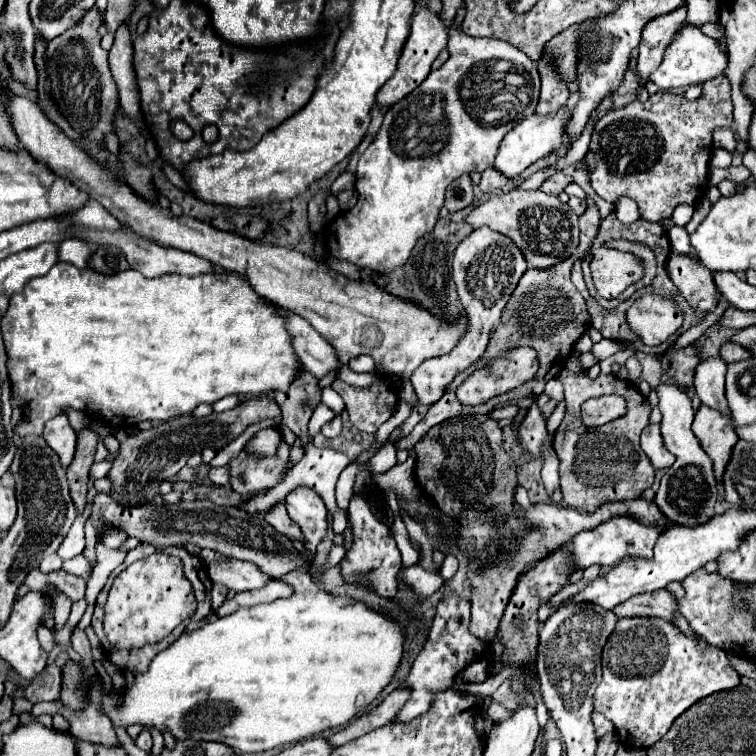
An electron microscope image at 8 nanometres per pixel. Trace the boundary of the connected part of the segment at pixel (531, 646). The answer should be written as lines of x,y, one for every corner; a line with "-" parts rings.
560,546
556,548
556,552
550,552
546,558
538,560
536,566
518,580
510,602
504,610
504,616
500,620
500,628
498,628
498,638
504,642
506,650
504,654
508,654
508,666
510,664
522,664
528,660
536,660
536,646
538,646
538,616
536,610
538,606
548,600
550,596
554,596
556,592
560,592
568,582
570,576
576,572
576,568
572,566
572,552
568,546

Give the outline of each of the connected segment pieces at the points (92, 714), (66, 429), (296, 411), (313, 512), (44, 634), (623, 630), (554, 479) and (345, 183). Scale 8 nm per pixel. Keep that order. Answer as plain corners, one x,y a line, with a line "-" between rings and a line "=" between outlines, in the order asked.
82,630
74,632
74,636
72,636
72,648
80,654
80,658
82,658
82,670
84,670
84,674
86,674
86,678
88,678
88,682
90,682
90,704
88,704
88,708
84,708
84,710
80,711
73,711
65,708
62,702
53,701
35,704
29,712
33,716
39,716
44,713
54,715
58,712
70,722
70,732
72,732
74,736
78,736
80,740
96,742
96,744
104,744
104,746
120,746
120,744
118,744
118,738
116,738
116,734
114,734
112,722
110,722
108,714
102,710
102,696
104,696
102,684
100,684
102,678
100,678
100,674
98,674
98,670
96,670
96,666
94,666
92,652
90,652
90,642
88,642
88,638
86,638
86,634
84,634
=
60,414
60,416
46,422
44,440
60,456
60,462
64,466
68,466
72,462
74,450
76,450
76,432
72,430
72,426
70,426
70,422
64,414
=
303,370
294,380
288,392
276,392
276,402
282,408
282,424
288,426
300,440
302,446
308,442
308,420
316,404
320,404
320,384
310,372
=
296,488
286,496
288,516
302,528
308,556
316,554
316,546
328,530
328,510
324,500
312,488
=
46,626
38,628
38,640
40,640
44,652
52,652
52,648
54,648
54,644
56,644
56,642
54,642
54,634
52,634
52,630
48,630
=
620,618
602,650
602,682
596,688
594,708
616,726
624,746
650,748
700,698
738,686
740,676
720,648
700,646
672,622
660,618
=
551,444
544,446
544,460
541,470
542,481
549,496
559,485
559,459
=
352,172
340,174
340,176
336,178
336,182
332,184
332,194
336,196
340,190
352,190
352,188
354,188
354,180
356,180
356,176
354,176

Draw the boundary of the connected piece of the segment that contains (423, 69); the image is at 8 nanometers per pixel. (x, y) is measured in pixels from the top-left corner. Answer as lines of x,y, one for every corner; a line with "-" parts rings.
420,10
414,18
412,18
412,26
410,26
410,36
402,48
402,54
400,54
400,60
398,60
398,68
394,72
394,76
378,90
376,94
376,104
382,104
382,106
390,106
390,104
396,104
400,102
404,96
408,96
420,82
424,82
424,78
430,74
430,68
432,68
432,62
436,60
436,56
440,54
440,50
446,48
446,40
448,40
448,34
446,34
446,28
444,24
440,22
438,14
430,12
430,10

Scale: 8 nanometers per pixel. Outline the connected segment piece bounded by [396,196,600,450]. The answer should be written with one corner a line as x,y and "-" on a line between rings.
586,196
586,212
580,216
580,244
576,248
576,252
566,260
566,262
560,262
558,266
552,266
548,270
536,270
536,268
528,268
524,272
524,276
520,278
516,290
512,292
512,298
508,300
504,312
502,312
502,318
500,318
500,324
494,328
492,336
490,336
490,344
486,348
486,356
484,358
492,358
494,354
502,354
504,348
516,348
516,346
530,346
536,350
538,354
538,360
540,360
540,366
538,366
538,372
536,376
506,392
506,394
500,394
492,400
488,400
486,404
478,404
478,406
462,406
458,400
456,400
456,388
478,368
478,364
482,364
484,358
480,358
476,364
472,364
472,368
460,372
456,376
456,380
446,388
444,396
434,404
430,406
430,410
426,412
424,420
416,424
416,428
406,436
402,438
400,442
396,442
396,448
398,450
412,450
422,438
424,438
424,432
428,432
428,428
448,420
450,416
464,416
464,414
488,414
492,408
496,408
498,404
506,404
508,400
516,400
516,398
536,398
542,394
544,390
544,384
550,380
550,378
556,378
556,374
564,368
564,362
566,358
570,356
572,348
574,348
574,342
590,328
590,314
586,310
586,300
584,296
576,290
576,286
572,284
570,280
570,272
572,272
572,266
576,264
576,260
580,260
580,256
586,256
596,234
598,234
598,226
600,226
600,212
598,212
598,206
596,202

